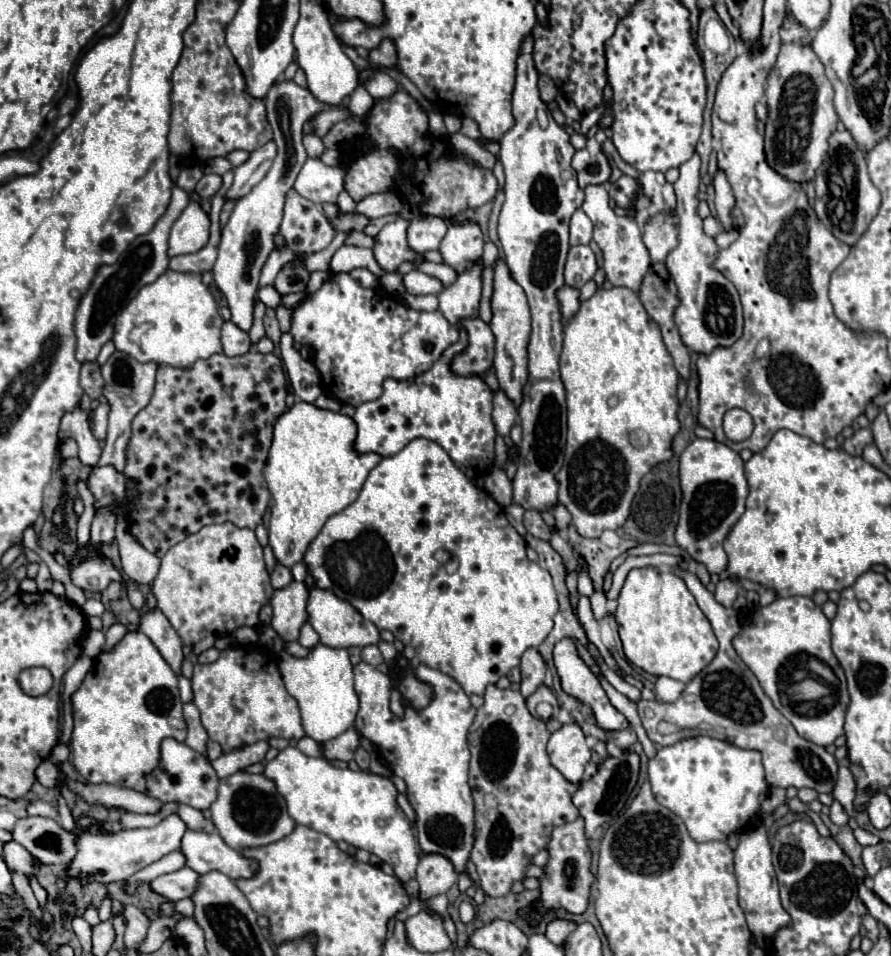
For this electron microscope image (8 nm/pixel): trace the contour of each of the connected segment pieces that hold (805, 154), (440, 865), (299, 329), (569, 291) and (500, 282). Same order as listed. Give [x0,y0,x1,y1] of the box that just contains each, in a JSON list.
[[765,44,839,180],[417,856,457,902],[291,274,459,406],[557,286,579,322],[491,260,531,406]]

